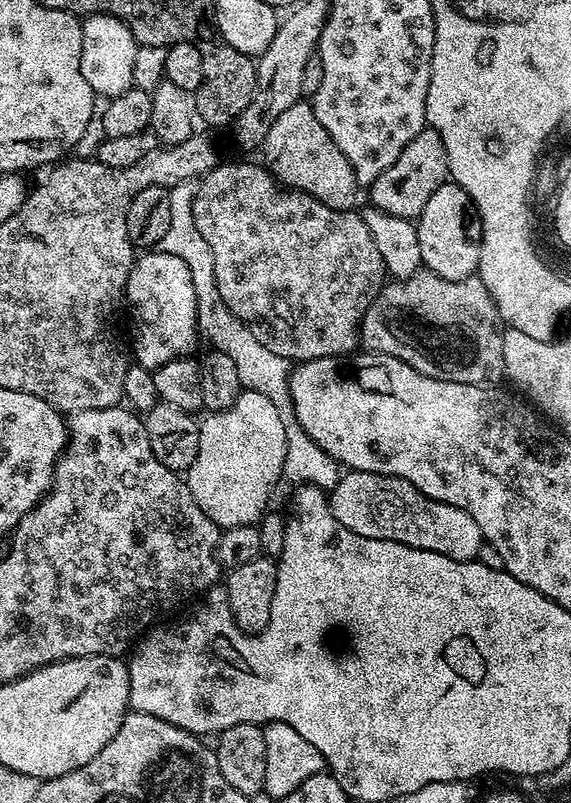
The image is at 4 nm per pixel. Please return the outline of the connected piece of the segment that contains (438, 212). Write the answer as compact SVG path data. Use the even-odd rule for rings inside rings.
M445 182L430 194L430 202L415 221L421 265L447 280L465 280L480 267L480 214L476 205L454 182Z

